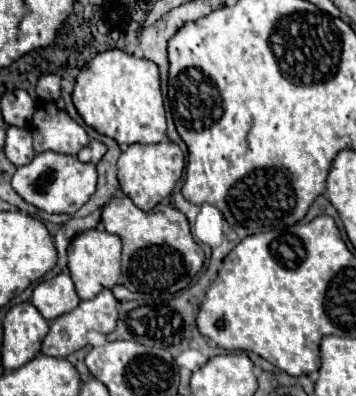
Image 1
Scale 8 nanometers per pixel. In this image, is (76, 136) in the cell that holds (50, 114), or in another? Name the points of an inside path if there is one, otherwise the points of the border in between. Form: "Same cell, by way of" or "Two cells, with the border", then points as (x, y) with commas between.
Same cell, by way of (61, 125)

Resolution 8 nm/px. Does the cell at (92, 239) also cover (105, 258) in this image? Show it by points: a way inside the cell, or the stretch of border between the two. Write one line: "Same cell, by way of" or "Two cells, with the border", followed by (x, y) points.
Same cell, by way of (96, 250)

